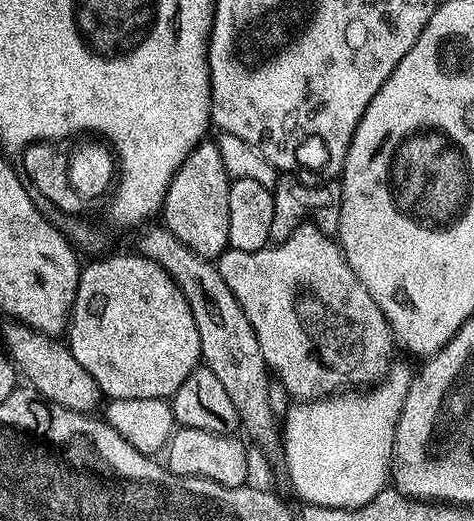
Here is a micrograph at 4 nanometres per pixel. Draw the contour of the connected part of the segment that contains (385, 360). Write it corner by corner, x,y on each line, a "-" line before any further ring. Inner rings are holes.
301,225
289,240
268,244
254,252
229,248
219,255
217,265
221,280
225,280
229,292
237,296
237,304
241,304
257,336
257,344
261,344
268,367
295,400
314,400
334,395
340,388
373,384
390,370
393,361
391,326
347,263
338,241
320,232
318,226

